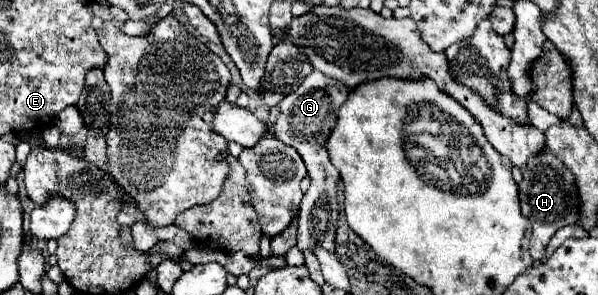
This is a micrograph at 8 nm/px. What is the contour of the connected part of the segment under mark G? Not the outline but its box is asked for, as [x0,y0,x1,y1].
[275,70,349,252]

